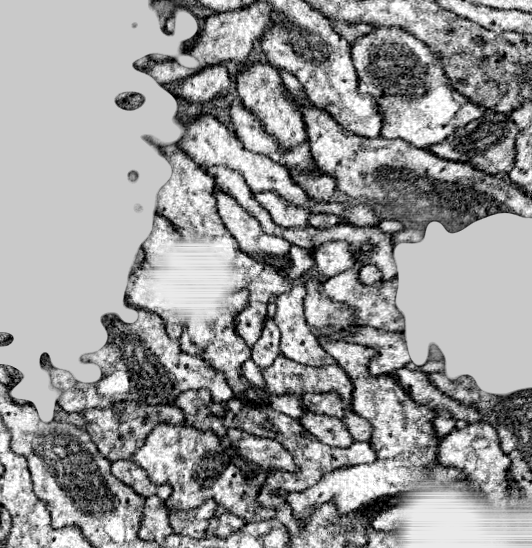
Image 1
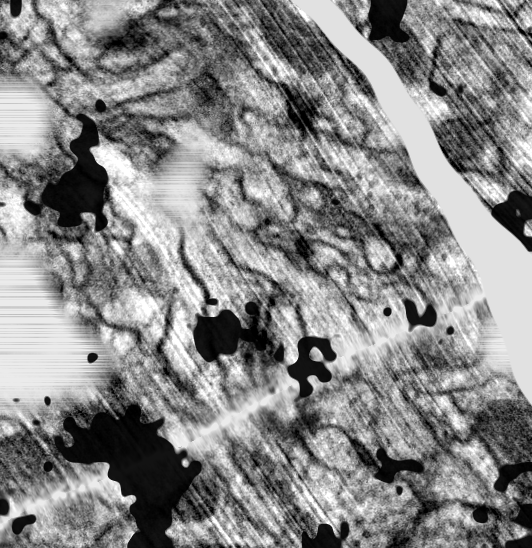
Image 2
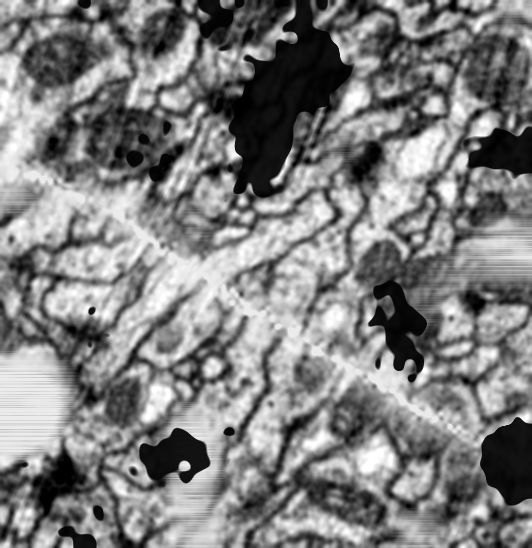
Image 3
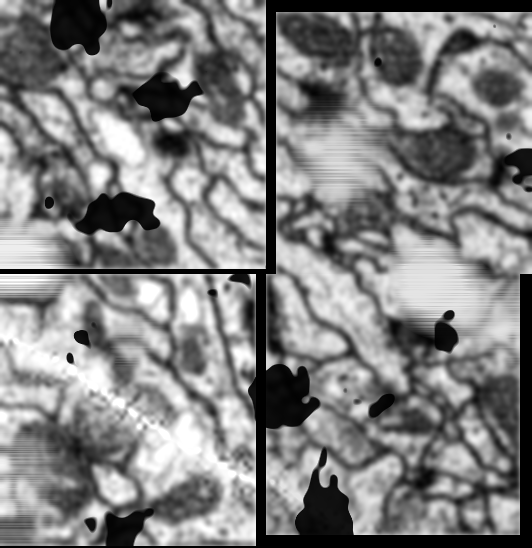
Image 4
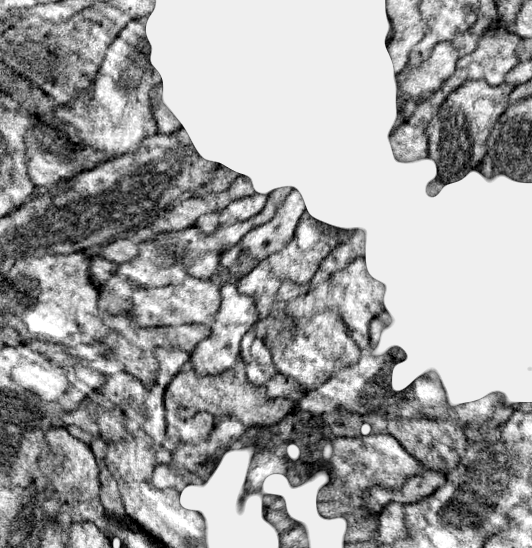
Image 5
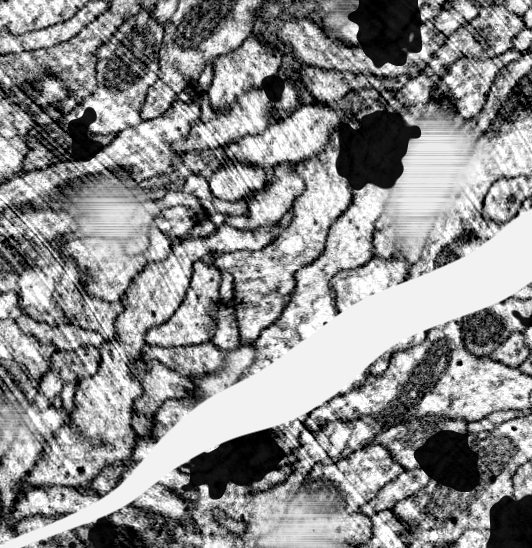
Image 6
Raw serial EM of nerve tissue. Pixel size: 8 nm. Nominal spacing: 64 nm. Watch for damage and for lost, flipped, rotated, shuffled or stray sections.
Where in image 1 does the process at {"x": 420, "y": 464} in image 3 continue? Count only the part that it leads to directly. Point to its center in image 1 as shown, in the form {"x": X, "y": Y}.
{"x": 130, "y": 474}

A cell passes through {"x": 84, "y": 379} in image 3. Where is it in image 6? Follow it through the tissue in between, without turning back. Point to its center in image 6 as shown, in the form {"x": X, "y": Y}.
{"x": 101, "y": 431}

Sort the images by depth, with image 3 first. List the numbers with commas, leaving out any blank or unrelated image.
3, 4, 2, 6, 1, 5

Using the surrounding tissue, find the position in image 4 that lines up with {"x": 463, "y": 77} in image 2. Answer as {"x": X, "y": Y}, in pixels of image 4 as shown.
{"x": 465, "y": 86}

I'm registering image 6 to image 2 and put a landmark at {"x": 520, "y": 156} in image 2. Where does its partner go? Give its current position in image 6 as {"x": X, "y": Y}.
{"x": 9, "y": 152}

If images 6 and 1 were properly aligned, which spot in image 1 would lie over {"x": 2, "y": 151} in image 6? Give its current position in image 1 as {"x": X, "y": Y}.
{"x": 531, "y": 150}

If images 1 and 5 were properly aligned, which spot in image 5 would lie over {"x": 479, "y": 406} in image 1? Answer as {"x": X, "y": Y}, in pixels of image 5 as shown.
{"x": 57, "y": 408}

